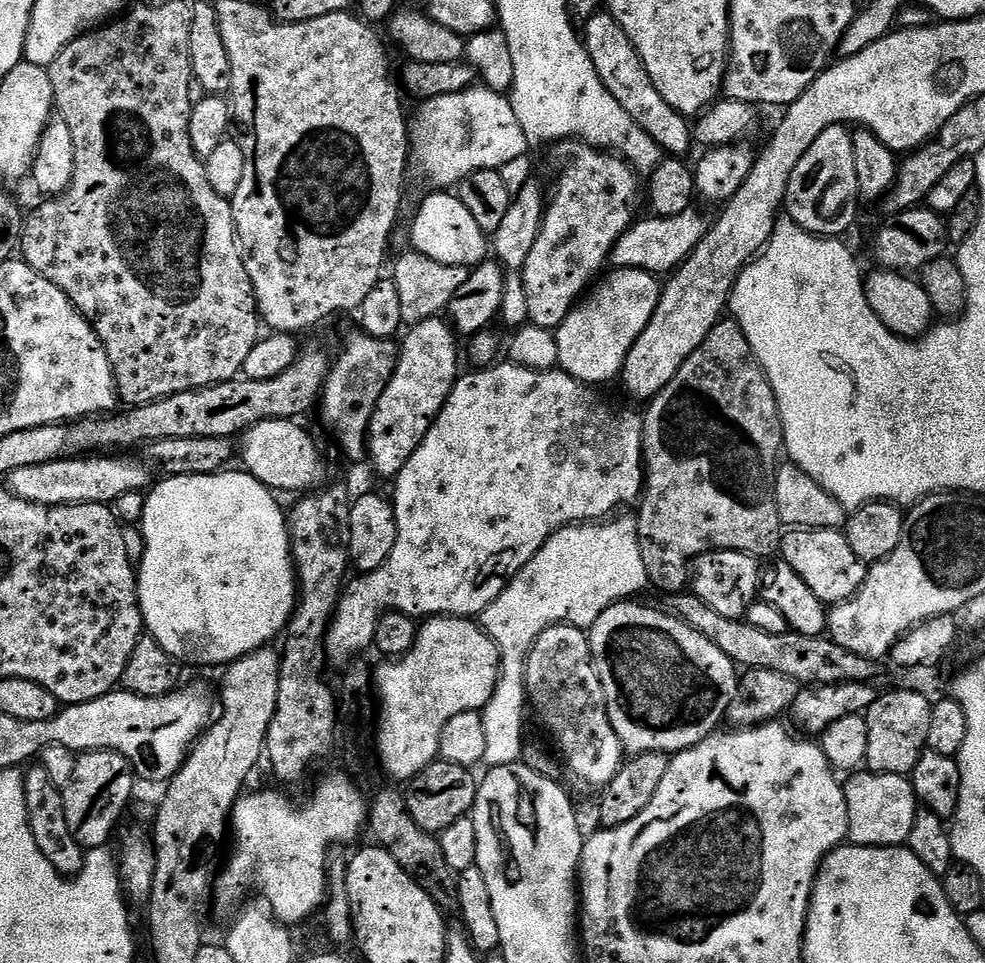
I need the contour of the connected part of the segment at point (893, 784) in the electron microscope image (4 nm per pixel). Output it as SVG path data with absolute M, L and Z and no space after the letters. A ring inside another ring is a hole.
M867 770L847 777L844 784L848 807L848 840L865 848L895 848L907 845L910 826L918 811L916 791L907 776L882 774Z

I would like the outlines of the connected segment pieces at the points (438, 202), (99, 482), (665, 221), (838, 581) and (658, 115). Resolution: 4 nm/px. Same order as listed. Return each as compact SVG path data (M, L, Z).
M436 190L431 194L433 196L421 202L412 220L411 247L446 266L462 266L471 270L477 264L483 264L490 256L489 237L480 229L478 222L474 222L470 210L462 206L459 195L448 190Z
M85 454L54 462L42 462L42 466L22 466L22 470L14 470L6 477L6 487L18 498L47 508L67 504L112 506L118 498L122 498L122 494L144 492L153 483L151 476L153 473L147 463L139 459L138 461L120 459L124 458L115 458L110 454Z
M693 206L682 210L682 214L673 216L648 214L645 220L637 219L622 234L622 238L618 238L610 257L611 267L651 272L657 278L675 272L688 259L688 255L695 250L698 242L702 242L702 238L706 238L708 233L709 217L704 217L698 208Z
M794 528L785 531L781 535L778 552L787 564L794 566L794 570L798 570L798 578L802 578L802 582L806 582L806 586L810 586L810 590L818 594L818 598L825 606L846 602L860 589L862 582L868 576L868 568L860 561L858 554L850 550L850 542L843 531L834 528Z
M600 10L583 24L582 39L584 48L590 54L590 62L594 62L594 72L598 78L602 78L602 86L606 86L606 90L618 98L622 110L626 110L626 114L630 114L630 118L634 118L634 122L638 122L638 126L642 126L642 130L646 130L646 134L650 134L650 138L654 138L654 142L658 142L665 153L676 158L687 157L688 147L694 144L693 125L689 117L674 110L674 106L670 106L670 102L658 94L626 30L618 26L616 19L607 10Z

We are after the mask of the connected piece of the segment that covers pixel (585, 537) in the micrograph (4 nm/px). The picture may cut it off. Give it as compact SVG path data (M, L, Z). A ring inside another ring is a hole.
M619 516L603 522L581 522L559 528L544 543L542 550L538 550L538 554L534 554L534 558L530 558L530 562L526 562L522 570L518 570L518 574L505 586L502 594L498 594L498 598L494 598L494 602L490 602L490 606L486 606L486 610L480 613L480 627L500 651L500 681L496 683L490 702L482 710L486 726L484 764L488 768L517 763L526 747L524 708L526 712L528 691L524 675L530 650L541 634L555 624L572 624L575 628L591 629L592 624L598 622L607 608L619 604L621 600L639 597L639 592L649 587L646 566L642 562L642 546L638 542L636 516Z

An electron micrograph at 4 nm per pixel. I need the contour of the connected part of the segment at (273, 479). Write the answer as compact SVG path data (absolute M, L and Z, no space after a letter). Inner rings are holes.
M263 420L254 426L250 426L242 433L238 440L238 460L242 463L243 471L249 472L258 482L271 488L273 493L296 492L295 494L308 494L319 489L325 483L324 475L328 468L324 465L324 456L316 445L316 440L303 428L303 423L296 420Z

